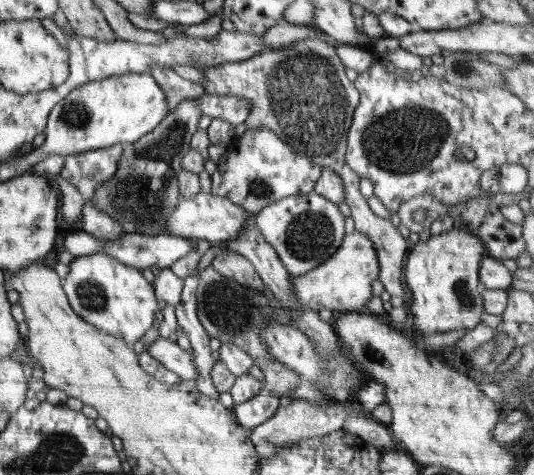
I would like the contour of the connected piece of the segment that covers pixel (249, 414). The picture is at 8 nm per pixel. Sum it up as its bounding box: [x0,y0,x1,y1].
[232,389,283,430]

